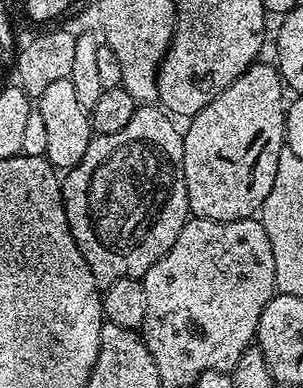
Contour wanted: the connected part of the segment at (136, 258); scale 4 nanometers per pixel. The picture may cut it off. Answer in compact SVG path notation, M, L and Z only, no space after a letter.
M139 106L124 129L107 135L95 134L88 149L84 149L84 157L80 157L75 167L69 168L61 180L68 229L84 261L88 261L88 269L92 269L92 277L96 277L99 288L120 281L120 277L141 279L172 245L176 245L180 229L184 229L191 218L188 189L184 185L183 132L173 122L177 123L157 106Z

